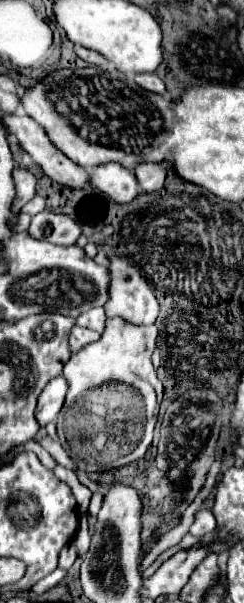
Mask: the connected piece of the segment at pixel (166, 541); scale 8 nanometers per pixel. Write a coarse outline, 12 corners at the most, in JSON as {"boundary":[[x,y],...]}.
{"boundary":[[222,463],[211,467],[203,489],[180,524],[163,535],[140,565],[143,573],[163,551],[188,534],[194,515],[209,496]]}

